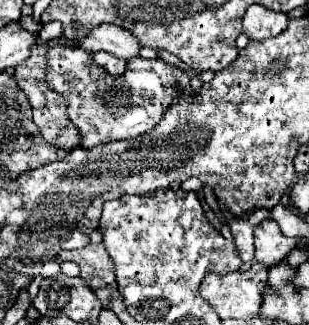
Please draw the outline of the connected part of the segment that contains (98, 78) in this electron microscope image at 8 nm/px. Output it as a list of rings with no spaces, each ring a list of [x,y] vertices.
[[[51,46],[47,50],[47,86],[49,90],[65,98],[67,116],[85,140],[81,142],[81,146],[87,148],[113,140],[143,136],[153,126],[157,126],[179,88],[183,88],[185,92],[193,92],[189,86],[189,78],[179,68],[155,58],[131,58],[121,76],[111,76],[95,64],[89,52],[81,54],[81,62],[75,62],[77,50],[73,50],[71,56],[65,56],[61,52],[65,50],[57,46]]]

